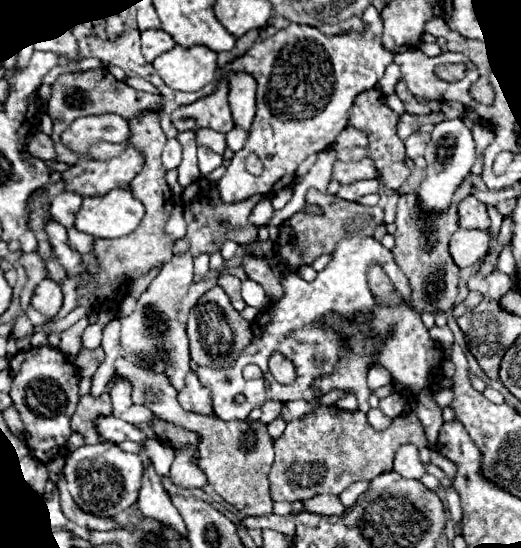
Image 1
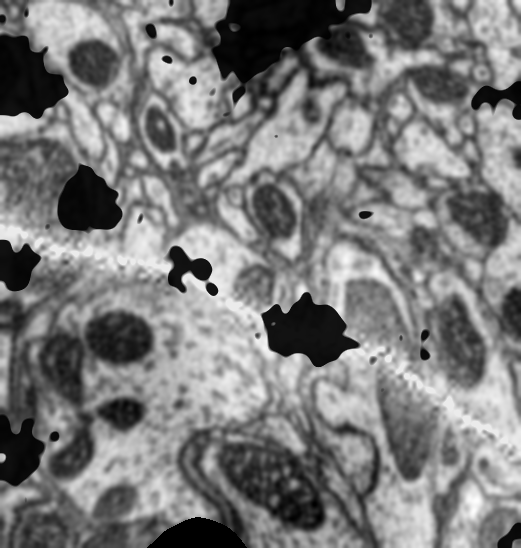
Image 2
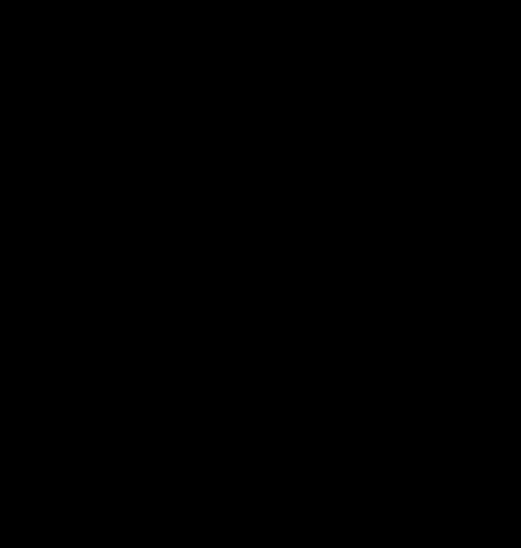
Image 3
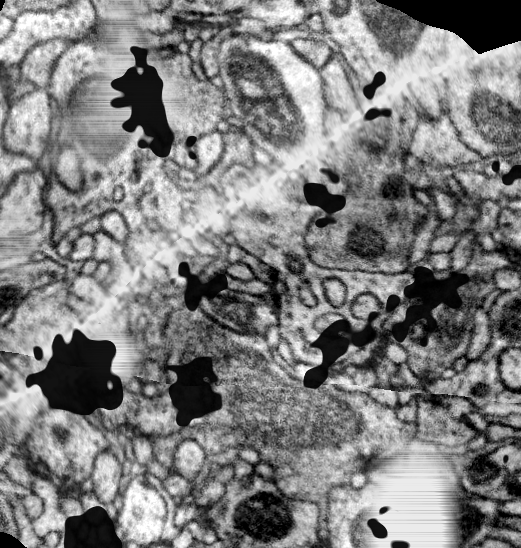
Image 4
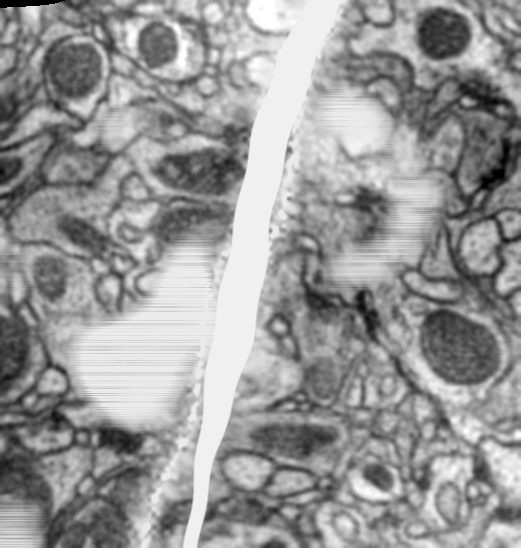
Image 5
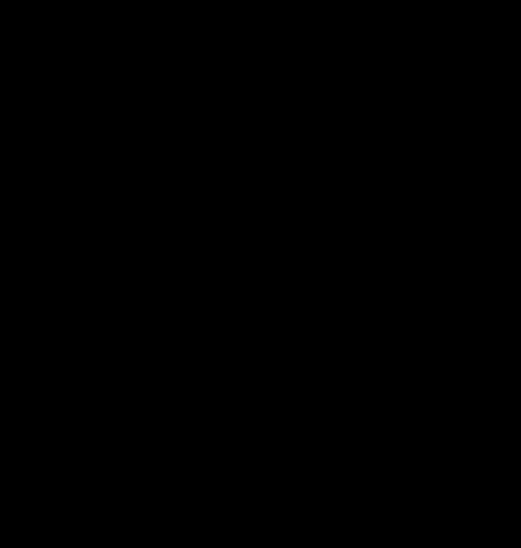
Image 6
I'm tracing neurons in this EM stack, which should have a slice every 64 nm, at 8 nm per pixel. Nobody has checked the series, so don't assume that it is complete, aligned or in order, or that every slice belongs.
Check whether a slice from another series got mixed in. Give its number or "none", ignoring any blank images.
2

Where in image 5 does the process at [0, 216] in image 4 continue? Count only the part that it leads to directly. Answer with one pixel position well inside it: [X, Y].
[477, 249]

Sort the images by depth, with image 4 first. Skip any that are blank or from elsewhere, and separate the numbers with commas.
4, 1, 5

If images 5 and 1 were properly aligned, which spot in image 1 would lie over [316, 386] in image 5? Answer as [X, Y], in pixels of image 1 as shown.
[363, 227]

